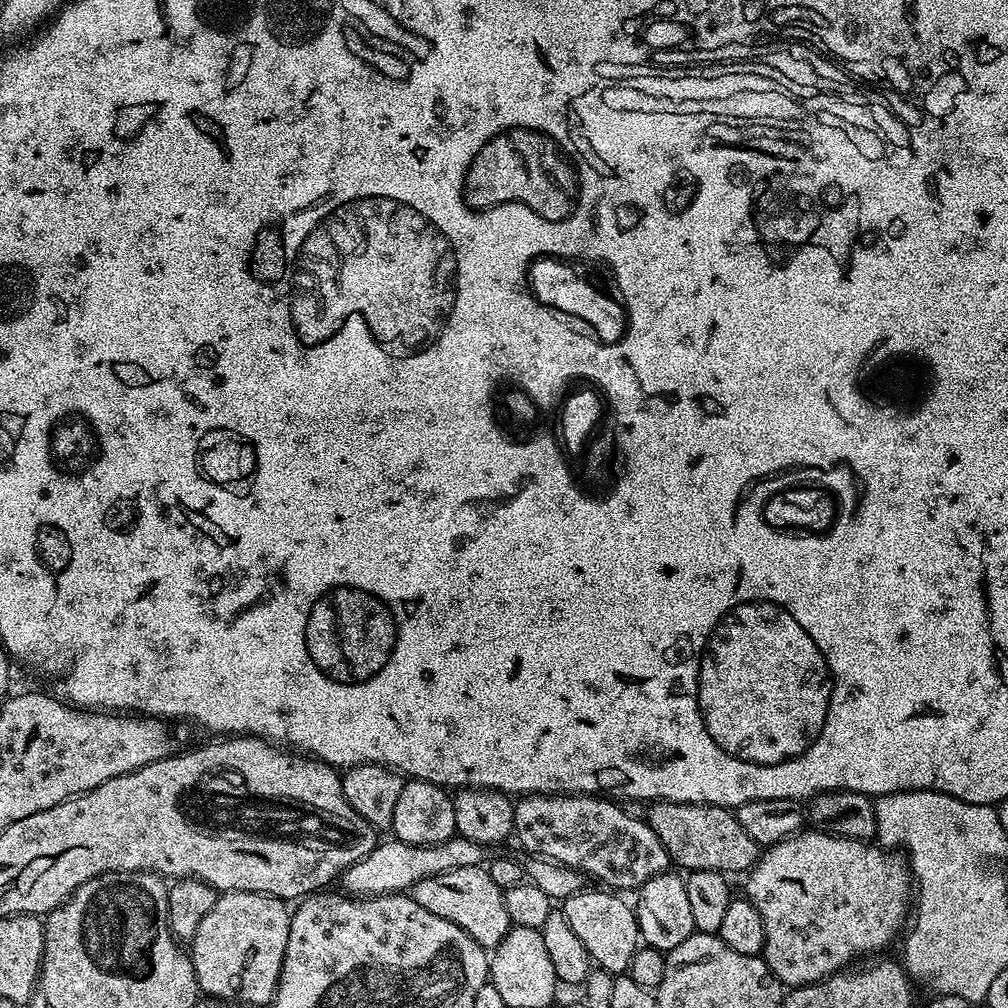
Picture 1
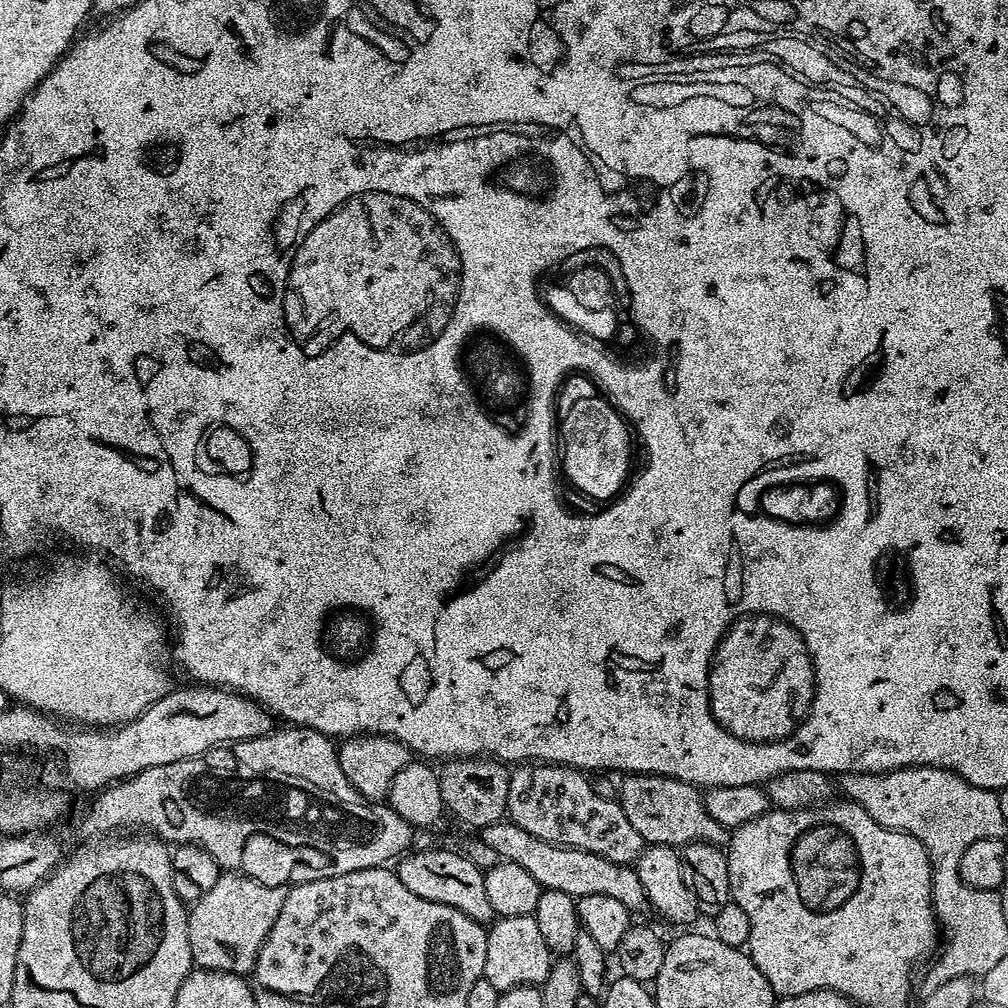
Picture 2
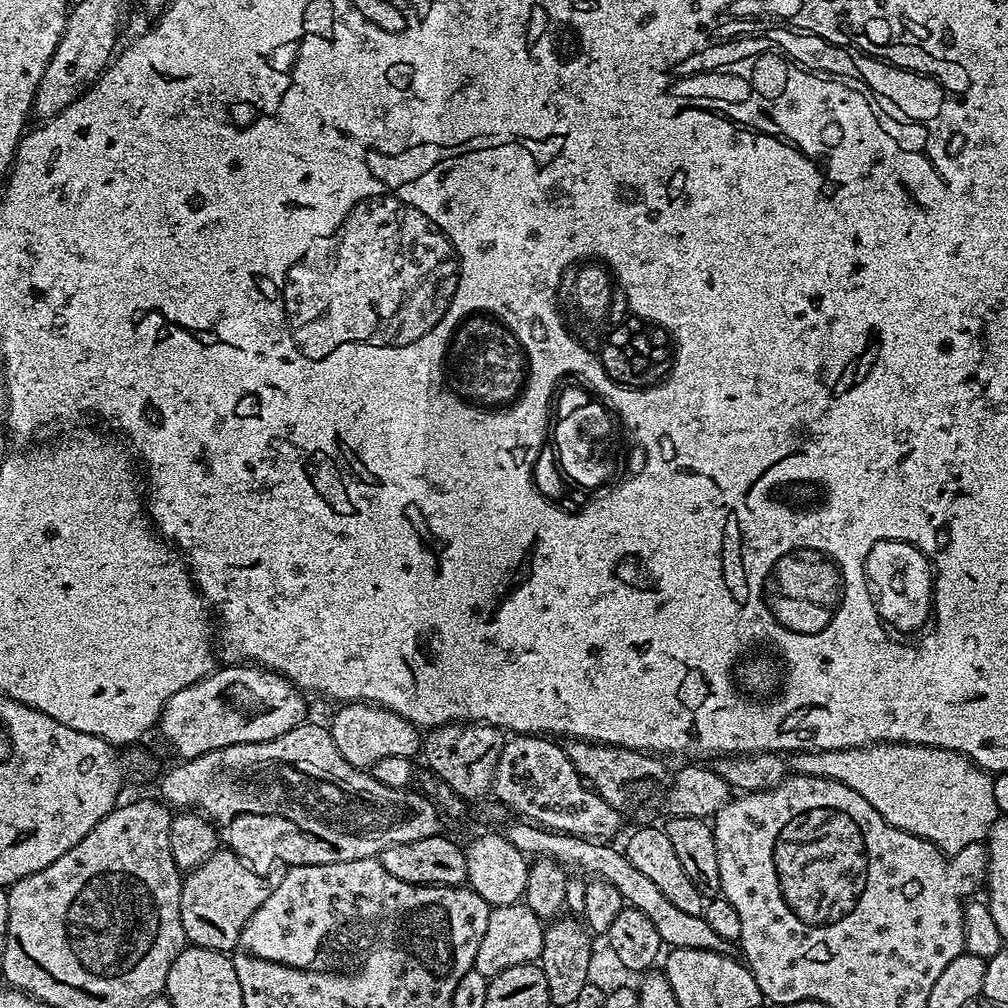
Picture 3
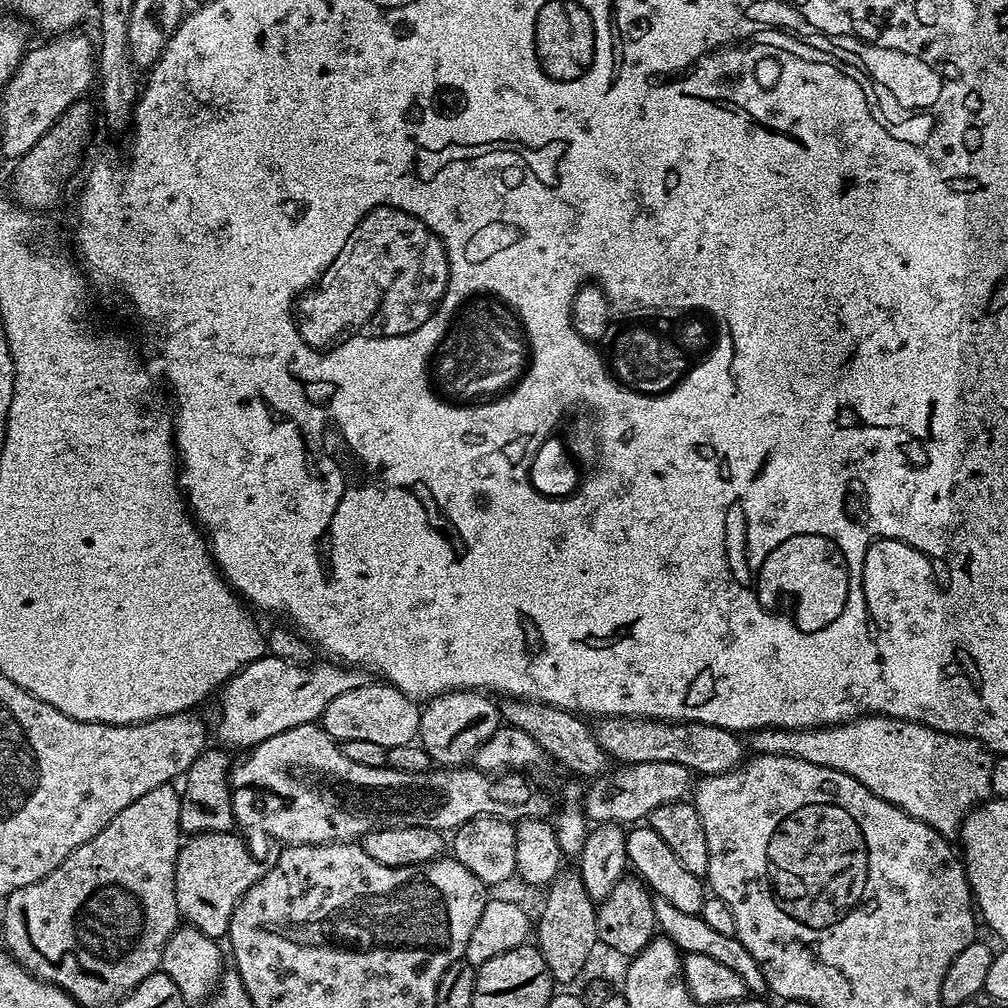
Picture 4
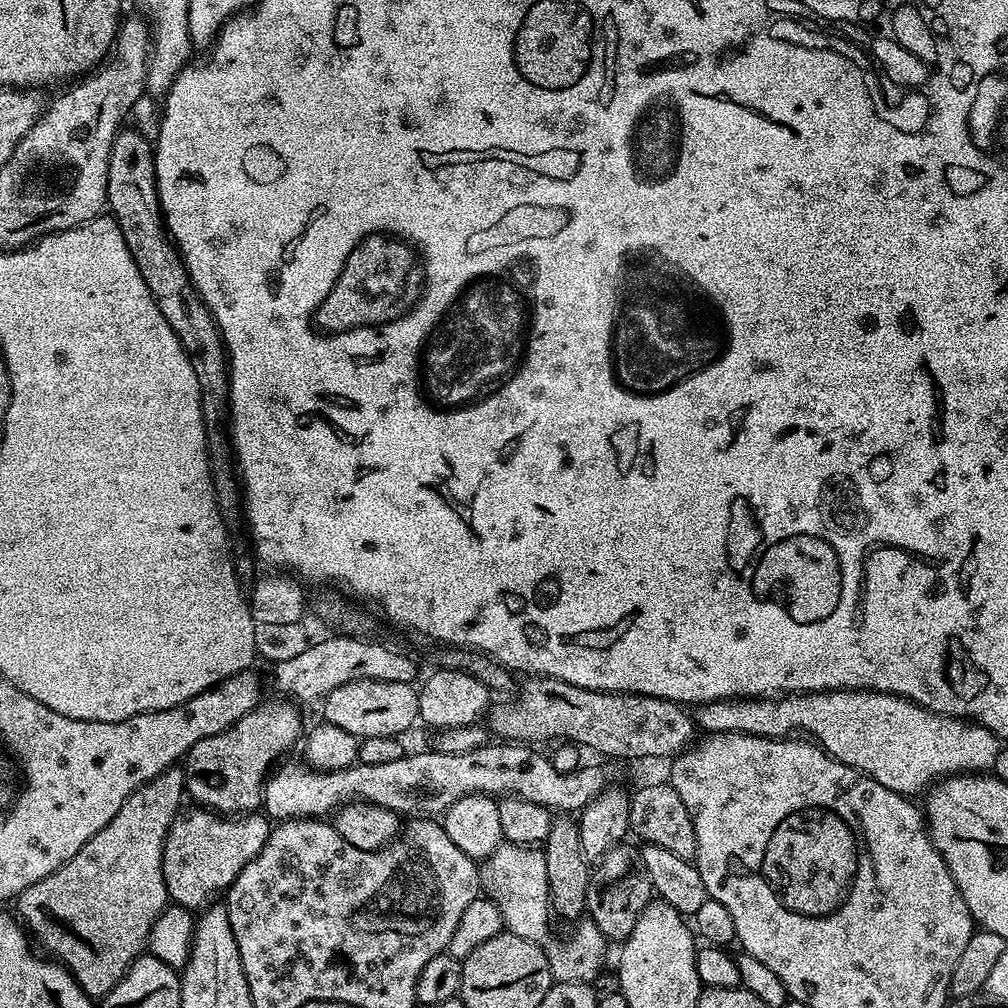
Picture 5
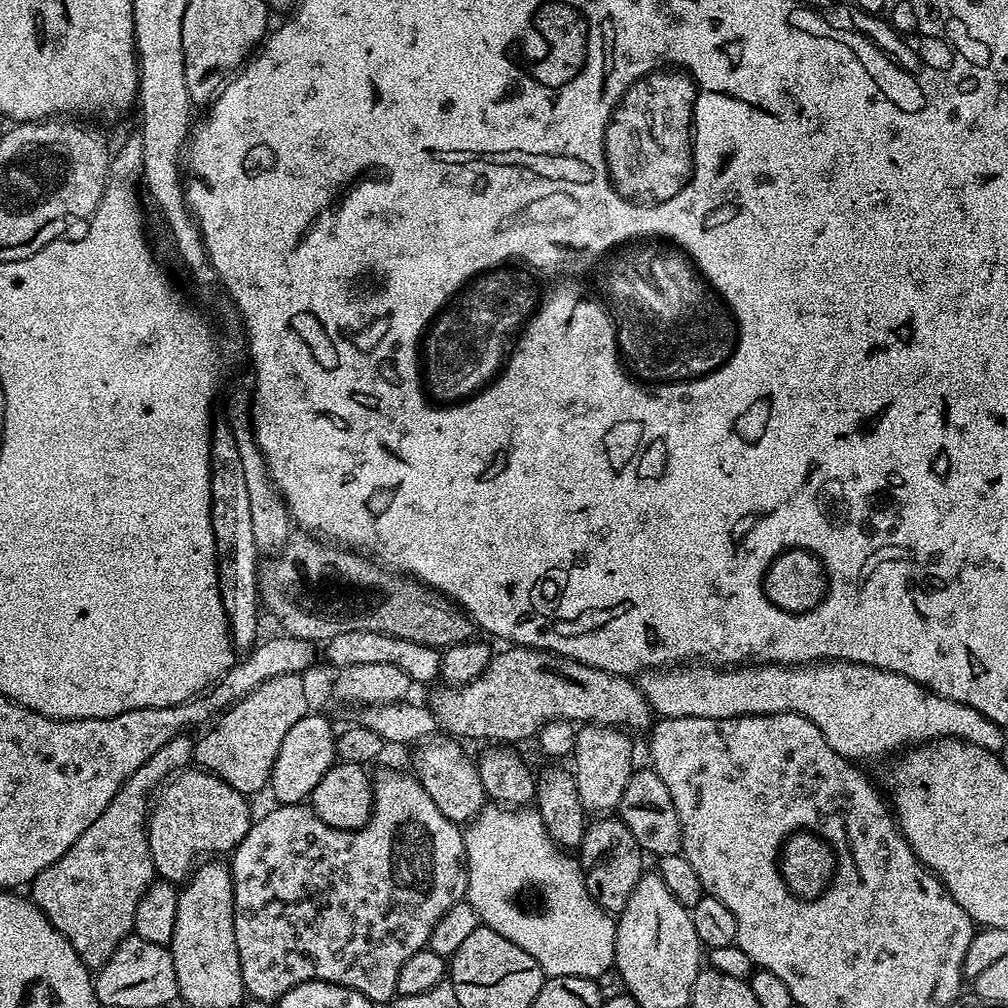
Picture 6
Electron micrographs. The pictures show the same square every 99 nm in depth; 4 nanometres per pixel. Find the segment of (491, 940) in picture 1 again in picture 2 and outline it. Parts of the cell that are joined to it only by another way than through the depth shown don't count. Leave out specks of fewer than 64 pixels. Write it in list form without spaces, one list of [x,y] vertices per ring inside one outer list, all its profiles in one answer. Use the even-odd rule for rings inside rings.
[[[424,848],[421,852],[416,851],[409,851],[394,868],[396,877],[402,882],[402,886],[406,886],[406,890],[410,890],[410,894],[418,894],[418,898],[430,898],[430,902],[454,906],[479,924],[487,925],[493,919],[490,897],[486,895],[484,872],[474,866],[474,862],[470,862],[463,851],[451,852],[448,848]]]

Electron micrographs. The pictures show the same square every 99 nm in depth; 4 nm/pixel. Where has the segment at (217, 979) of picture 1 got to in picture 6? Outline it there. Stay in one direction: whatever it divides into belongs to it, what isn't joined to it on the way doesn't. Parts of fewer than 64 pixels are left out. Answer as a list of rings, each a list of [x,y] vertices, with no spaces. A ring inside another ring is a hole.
[[[199,766],[177,772],[159,789],[148,813],[148,841],[156,876],[180,886],[192,875],[201,858],[220,854],[216,852],[235,852],[254,819],[248,802],[247,795]]]

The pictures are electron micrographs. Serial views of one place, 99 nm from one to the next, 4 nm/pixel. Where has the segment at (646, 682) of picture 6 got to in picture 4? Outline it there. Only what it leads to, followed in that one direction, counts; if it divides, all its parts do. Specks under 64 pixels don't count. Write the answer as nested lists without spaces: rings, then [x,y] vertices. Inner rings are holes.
[[[857,716],[855,720],[845,720],[842,724],[822,728],[757,728],[751,733],[750,748],[756,754],[766,752],[793,756],[814,762],[814,766],[830,766],[834,770],[842,770],[850,774],[850,778],[858,778],[858,782],[862,782],[866,790],[878,794],[878,798],[926,822],[926,826],[930,826],[935,832],[941,832],[945,838],[957,835],[964,817],[977,804],[989,799],[992,790],[990,774],[994,756],[979,740],[973,740],[970,736],[955,736],[893,716]]]

